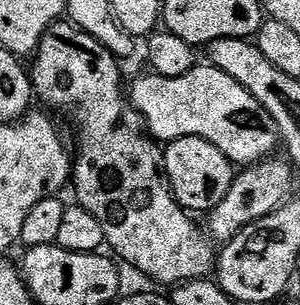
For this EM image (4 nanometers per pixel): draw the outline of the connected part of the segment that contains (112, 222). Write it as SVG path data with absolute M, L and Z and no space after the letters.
M57 22L50 25L48 33L40 39L32 62L30 75L35 99L39 103L41 100L45 109L53 108L48 109L53 113L76 108L76 148L74 144L70 184L73 189L76 187L75 203L90 210L90 214L102 222L105 245L109 249L112 247L111 251L121 261L124 259L130 267L137 268L142 275L160 284L175 286L211 277L218 259L217 249L205 229L196 228L192 221L195 219L174 198L164 169L164 148L148 135L143 116L135 108L126 106L126 80L124 84L120 77L121 61L113 52L106 50L102 42L90 38L90 34L80 31L75 24Z

